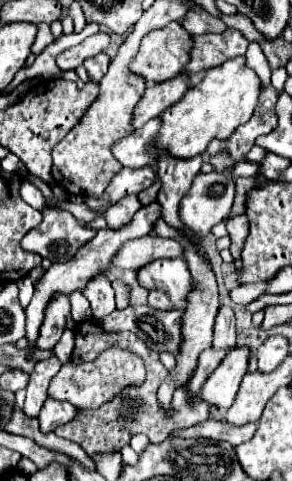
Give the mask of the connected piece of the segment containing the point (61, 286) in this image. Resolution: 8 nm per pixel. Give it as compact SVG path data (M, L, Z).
M150 203L148 207L142 207L136 215L134 215L134 221L118 231L112 231L112 229L100 229L96 233L96 237L92 241L88 241L86 245L82 245L78 249L78 253L70 259L70 261L64 261L64 263L54 263L50 269L44 271L44 275L40 277L40 281L36 283L36 291L34 291L34 297L30 301L30 305L26 307L26 339L30 343L30 347L34 347L36 339L38 339L38 329L42 325L42 319L44 319L44 309L48 305L48 301L56 295L56 293L62 293L62 295L68 295L72 291L82 291L86 287L86 283L90 281L90 277L94 277L96 273L102 273L108 265L110 265L110 257L114 257L114 253L120 249L122 243L126 241L132 241L132 239L138 239L138 237L144 237L152 231L152 223L158 219L158 203Z

